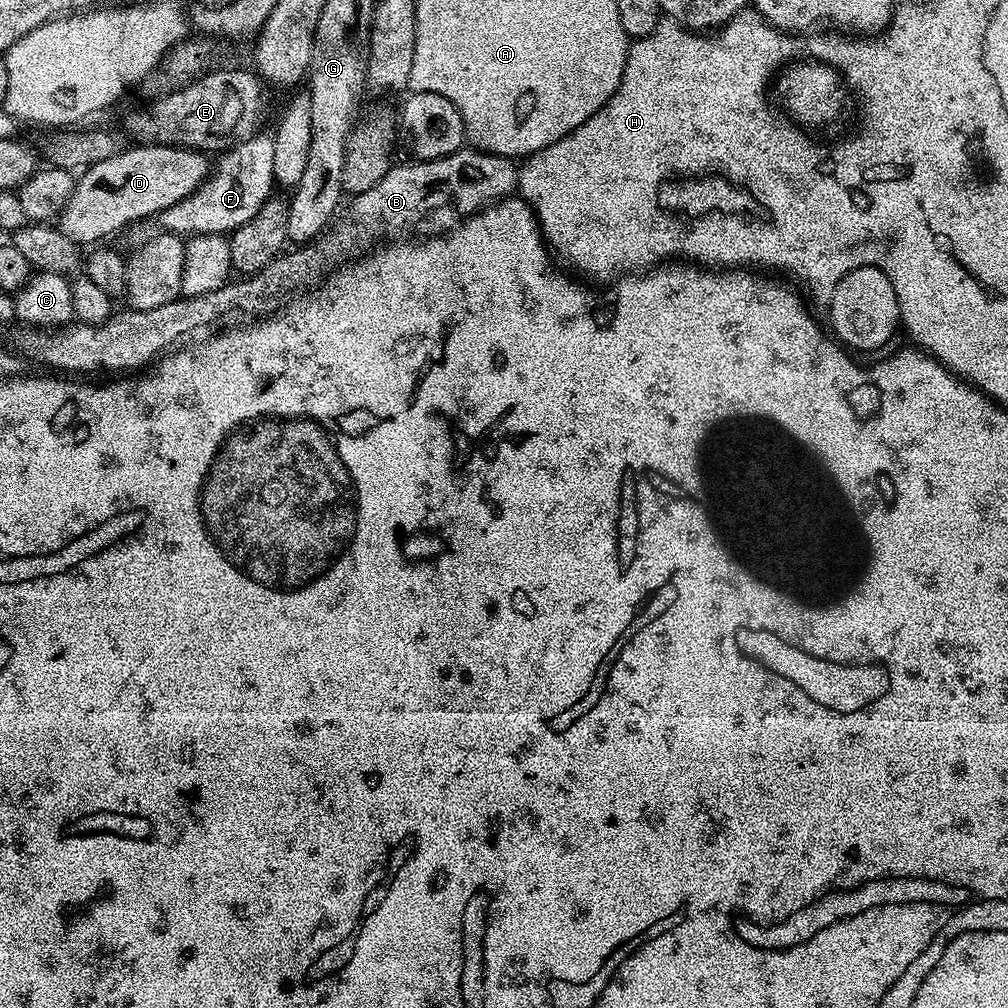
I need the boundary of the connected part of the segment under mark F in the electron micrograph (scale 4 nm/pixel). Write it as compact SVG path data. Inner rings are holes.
M257 131L251 136L245 136L231 148L219 153L220 160L211 165L208 177L195 188L189 196L182 198L174 206L158 213L159 227L163 231L173 233L181 238L201 236L202 234L231 234L235 228L242 226L254 218L254 214L264 205L274 190L274 138L272 132Z

